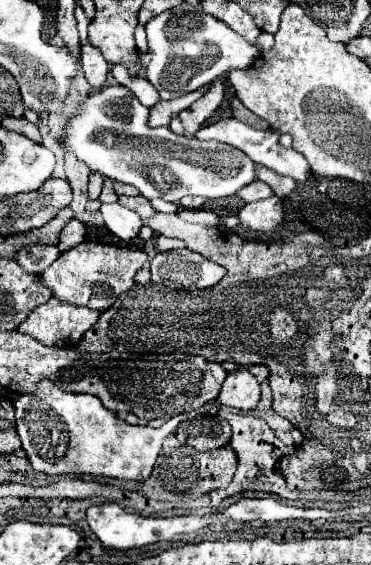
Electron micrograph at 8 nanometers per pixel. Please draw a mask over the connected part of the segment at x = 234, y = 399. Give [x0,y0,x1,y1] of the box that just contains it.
[218,368,260,412]

